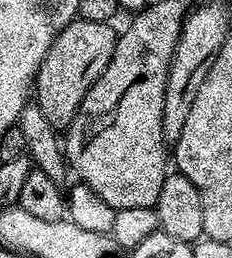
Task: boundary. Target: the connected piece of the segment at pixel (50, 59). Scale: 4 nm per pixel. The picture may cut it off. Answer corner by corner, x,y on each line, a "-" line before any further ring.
75,20
54,37
54,43
48,48
48,54
44,56
38,74
34,77
32,94
40,112
44,112
44,116
55,128
70,125
88,88
92,88
104,68
108,68
116,41
116,30
112,27
110,22

